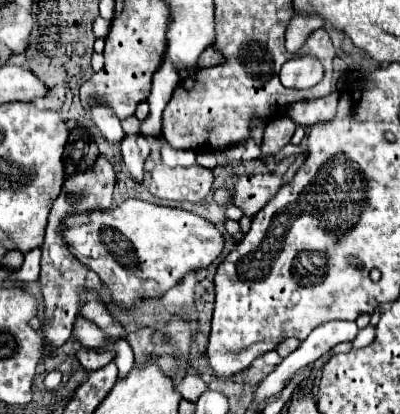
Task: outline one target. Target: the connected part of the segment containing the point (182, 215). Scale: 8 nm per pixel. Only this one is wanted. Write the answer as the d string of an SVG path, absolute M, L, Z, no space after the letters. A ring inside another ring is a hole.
M127 199L117 209L109 211L91 211L85 215L71 215L63 221L63 237L71 247L71 253L79 261L83 261L89 269L93 269L103 287L109 289L111 299L123 307L131 309L137 301L143 299L159 299L165 291L177 285L189 271L207 269L223 251L223 235L215 223L177 207L161 207L153 203L145 203L139 199Z

